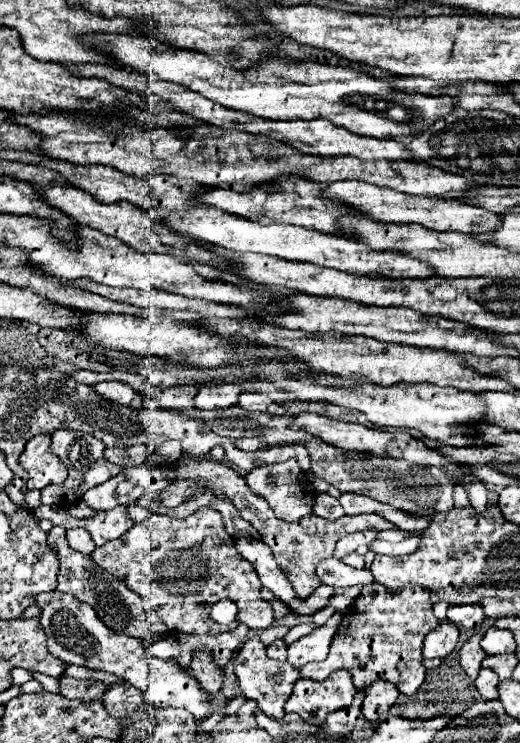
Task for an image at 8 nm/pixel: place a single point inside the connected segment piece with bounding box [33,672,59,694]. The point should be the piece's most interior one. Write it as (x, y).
(50, 684)

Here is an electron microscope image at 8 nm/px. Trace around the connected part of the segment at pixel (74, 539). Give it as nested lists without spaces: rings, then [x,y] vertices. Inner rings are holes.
[[[85,528],[67,530],[67,540],[69,540],[71,548],[81,554],[91,554],[95,550],[95,542],[91,540],[91,534]]]

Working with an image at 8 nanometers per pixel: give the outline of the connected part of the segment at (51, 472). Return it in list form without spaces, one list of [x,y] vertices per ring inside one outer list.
[[[47,434],[33,436],[27,442],[19,462],[29,474],[29,480],[23,492],[33,490],[33,488],[41,490],[49,484],[61,484],[67,478],[65,464],[57,460],[57,456],[51,454],[51,436]]]

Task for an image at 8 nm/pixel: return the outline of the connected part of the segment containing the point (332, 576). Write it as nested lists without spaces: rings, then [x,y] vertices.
[[[337,558],[323,560],[317,568],[317,576],[323,584],[329,584],[333,588],[349,588],[349,586],[367,586],[373,584],[373,574],[369,570],[357,570],[347,564],[343,564]]]

